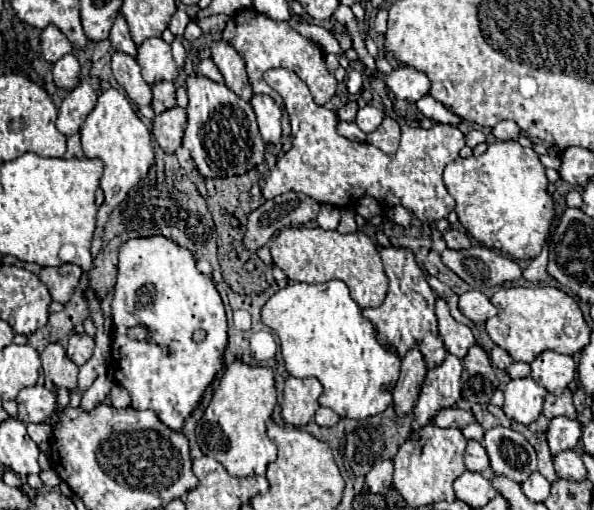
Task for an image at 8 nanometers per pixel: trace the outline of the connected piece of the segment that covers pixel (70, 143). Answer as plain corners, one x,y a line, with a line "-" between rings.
79,133
67,137
67,153
65,153
67,159
71,157
83,157
83,151
81,151
81,141
79,141

